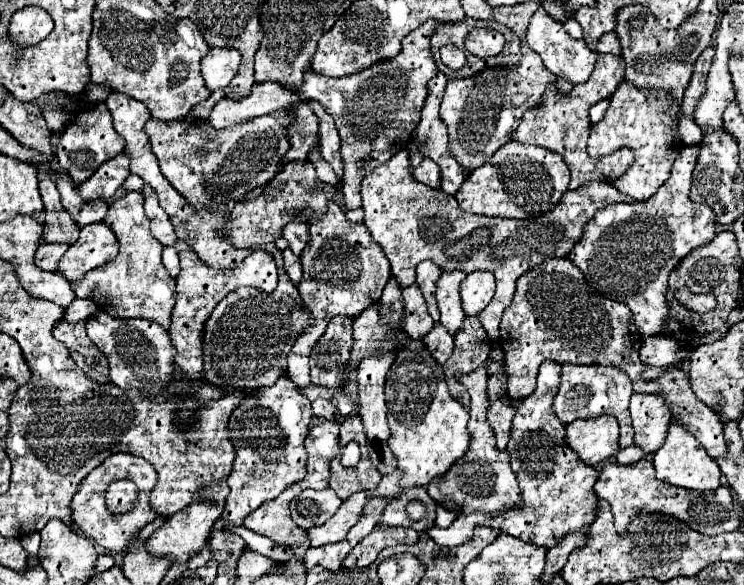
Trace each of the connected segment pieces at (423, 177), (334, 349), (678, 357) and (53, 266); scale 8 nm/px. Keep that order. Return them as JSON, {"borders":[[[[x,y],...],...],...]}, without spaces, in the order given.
{"borders":[[[[423,158],[423,162],[417,168],[413,168],[413,176],[415,176],[415,180],[419,180],[421,184],[425,184],[429,188],[437,188],[439,180],[441,180],[439,166],[431,158]]],[[[337,316],[327,326],[327,332],[313,346],[309,356],[313,384],[341,390],[339,374],[343,372],[343,366],[351,354],[351,344],[353,344],[351,324],[353,318]]],[[[649,336],[641,346],[641,362],[649,366],[677,366],[683,358],[689,358],[691,350],[685,350],[675,340],[665,340],[663,336]]],[[[41,244],[37,254],[35,254],[35,264],[41,270],[57,270],[57,264],[61,256],[67,252],[67,244]]]]}

